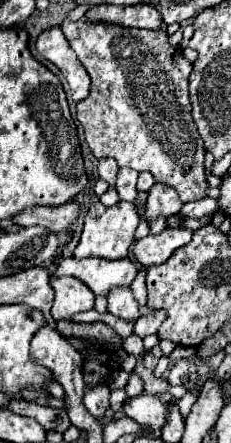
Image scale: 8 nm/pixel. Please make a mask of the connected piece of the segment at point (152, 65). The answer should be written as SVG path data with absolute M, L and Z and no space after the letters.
M86 17L80 21L64 21L60 27L92 79L90 95L82 99L82 103L76 103L76 119L84 127L86 143L92 155L96 159L112 157L116 159L118 167L150 171L158 183L174 187L182 203L208 197L208 183L204 175L204 145L196 123L192 121L192 107L188 101L188 75L192 71L192 63L182 57L180 47L168 45L168 33L162 29L148 31L90 23Z

